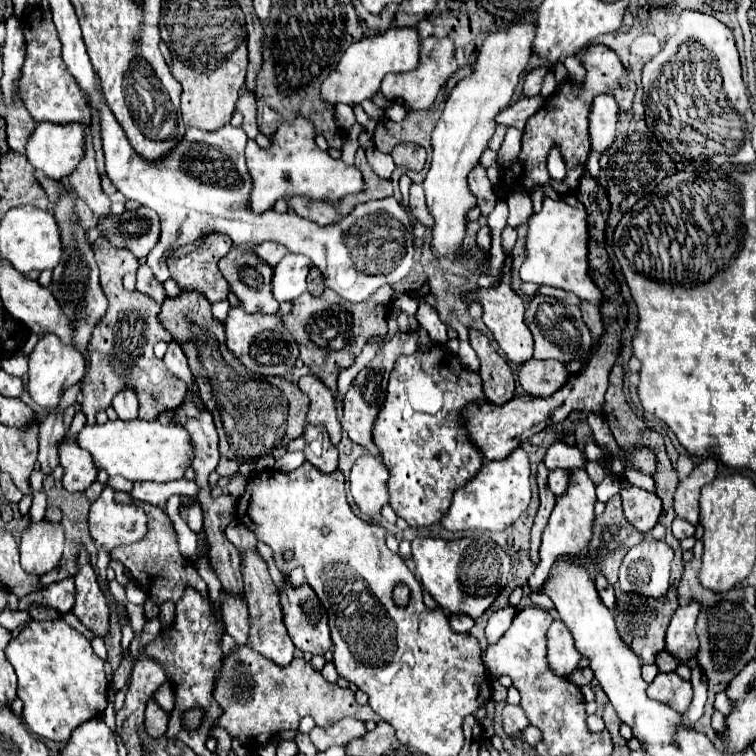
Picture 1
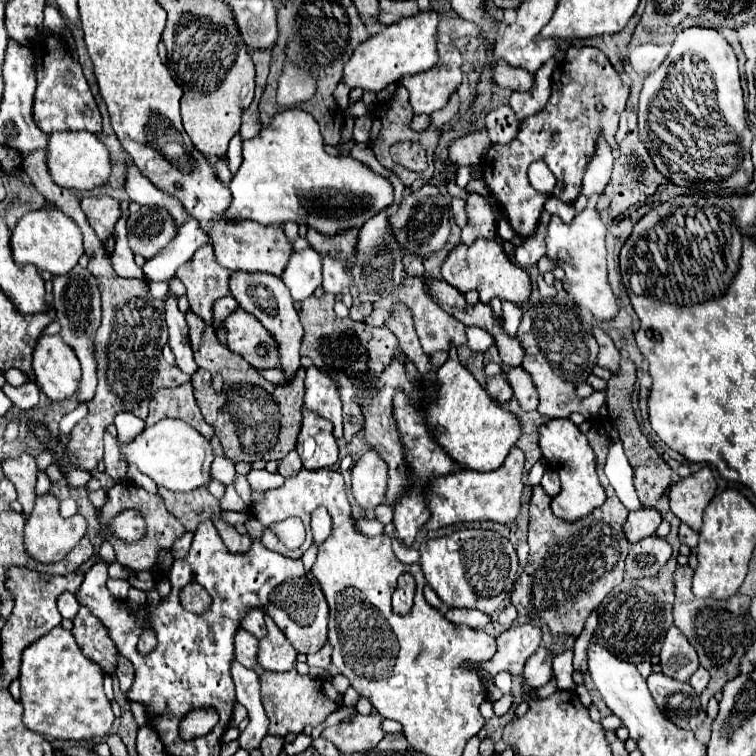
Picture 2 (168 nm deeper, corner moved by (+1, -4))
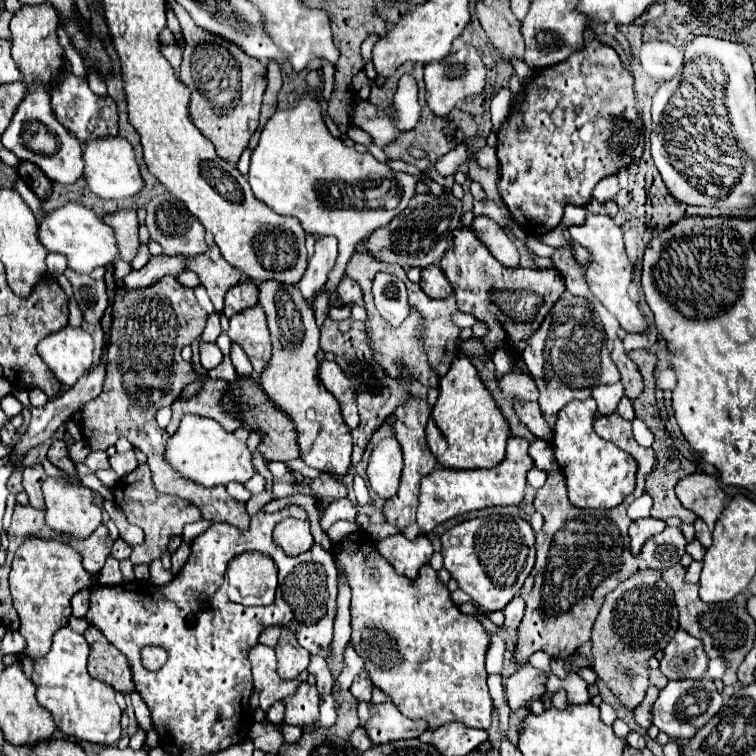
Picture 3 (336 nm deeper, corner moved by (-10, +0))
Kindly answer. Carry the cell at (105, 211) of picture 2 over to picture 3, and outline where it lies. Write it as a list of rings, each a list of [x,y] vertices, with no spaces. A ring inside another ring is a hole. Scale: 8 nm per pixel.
[[[116,211],[112,215],[106,215],[104,221],[116,231],[116,241],[120,243],[120,259],[130,263],[140,247],[138,239],[138,217],[136,211]]]

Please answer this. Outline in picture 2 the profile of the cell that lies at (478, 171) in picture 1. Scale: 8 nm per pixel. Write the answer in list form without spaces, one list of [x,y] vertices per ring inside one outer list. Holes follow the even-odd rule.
[[[467,193],[465,199],[465,209],[467,209],[467,217],[469,223],[463,229],[463,243],[469,245],[479,237],[485,239],[493,239],[497,229],[495,229],[495,217],[493,217],[493,209],[491,205],[485,201],[485,197],[481,197],[479,193]]]

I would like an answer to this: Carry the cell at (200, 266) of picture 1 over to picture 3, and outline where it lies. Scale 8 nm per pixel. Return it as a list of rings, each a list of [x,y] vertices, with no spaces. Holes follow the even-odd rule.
[[[214,243],[210,245],[208,253],[204,253],[204,257],[188,259],[186,267],[200,277],[218,313],[224,309],[226,291],[232,289],[242,279],[242,273],[234,265],[224,261],[220,249],[216,249]]]

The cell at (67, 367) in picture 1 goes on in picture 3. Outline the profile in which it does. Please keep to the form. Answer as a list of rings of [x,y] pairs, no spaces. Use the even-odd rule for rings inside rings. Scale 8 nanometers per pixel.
[[[64,327],[38,343],[38,353],[64,387],[72,387],[92,365],[94,341],[82,327]]]

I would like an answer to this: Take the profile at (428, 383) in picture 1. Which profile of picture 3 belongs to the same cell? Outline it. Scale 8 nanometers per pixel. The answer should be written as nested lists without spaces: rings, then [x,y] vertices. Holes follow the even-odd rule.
[[[396,533],[390,539],[378,541],[376,551],[396,569],[396,573],[414,579],[418,575],[418,569],[430,561],[434,549],[426,537],[406,541],[404,535]]]

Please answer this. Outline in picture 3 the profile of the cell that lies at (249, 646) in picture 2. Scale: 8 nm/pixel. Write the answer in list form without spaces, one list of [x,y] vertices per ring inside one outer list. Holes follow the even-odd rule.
[[[256,645],[248,651],[248,659],[252,663],[252,675],[254,675],[254,689],[260,693],[260,709],[268,711],[272,703],[286,699],[296,693],[298,683],[282,681],[276,673],[276,655],[274,649],[268,649],[266,645]]]

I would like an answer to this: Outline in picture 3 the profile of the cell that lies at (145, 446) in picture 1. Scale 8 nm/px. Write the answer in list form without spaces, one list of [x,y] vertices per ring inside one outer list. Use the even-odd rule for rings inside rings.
[[[196,415],[182,419],[178,433],[174,433],[166,445],[166,459],[178,473],[184,473],[184,477],[204,487],[226,485],[230,481],[244,483],[256,473],[252,465],[252,453],[244,441],[240,441],[234,433],[228,433],[218,421]]]

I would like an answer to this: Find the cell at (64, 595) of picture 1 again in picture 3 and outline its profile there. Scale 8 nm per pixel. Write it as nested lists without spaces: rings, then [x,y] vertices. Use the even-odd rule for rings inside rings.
[[[82,589],[72,597],[72,615],[74,617],[84,617],[88,607],[90,607],[90,589]]]

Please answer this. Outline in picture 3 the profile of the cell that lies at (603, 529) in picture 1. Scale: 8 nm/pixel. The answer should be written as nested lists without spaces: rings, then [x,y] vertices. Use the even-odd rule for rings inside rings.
[[[618,413],[598,417],[594,429],[602,439],[612,441],[638,461],[636,489],[614,509],[580,511],[568,499],[564,473],[560,469],[548,473],[544,487],[538,489],[534,499],[536,511],[544,515],[544,527],[536,533],[536,565],[520,593],[526,601],[526,615],[518,627],[518,643],[512,653],[512,661],[518,667],[526,665],[534,651],[544,651],[558,659],[574,655],[580,645],[590,641],[590,631],[604,597],[638,571],[638,561],[628,549],[628,525],[632,519],[626,515],[626,509],[644,493],[644,481],[656,469],[658,459],[654,449],[640,447],[634,441],[632,423]]]

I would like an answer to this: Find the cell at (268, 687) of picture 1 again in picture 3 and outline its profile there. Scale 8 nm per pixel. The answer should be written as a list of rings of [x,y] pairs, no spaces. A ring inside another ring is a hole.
[[[302,683],[302,685],[298,687],[296,695],[286,697],[284,703],[286,703],[284,723],[288,723],[288,725],[298,725],[298,727],[302,727],[302,729],[310,729],[312,725],[316,725],[318,715],[320,715],[320,713],[318,713],[320,697],[318,697],[316,685]]]

